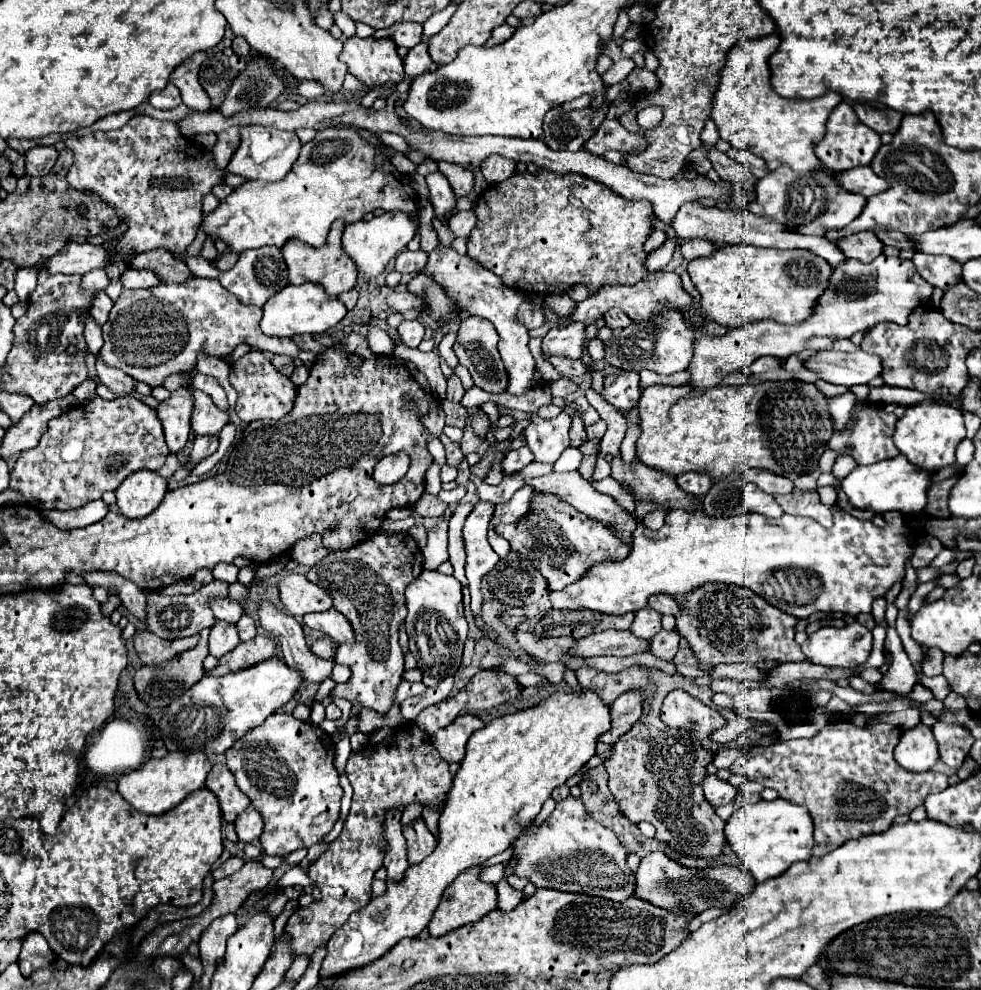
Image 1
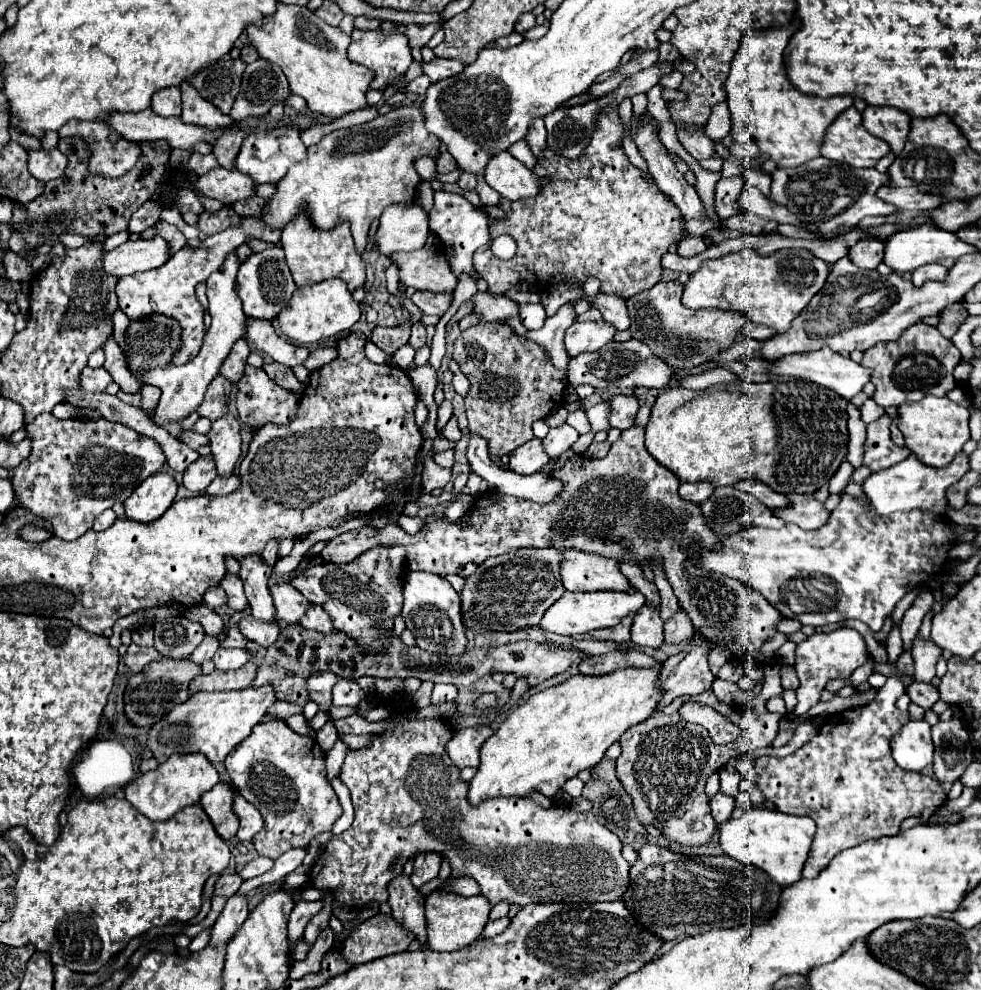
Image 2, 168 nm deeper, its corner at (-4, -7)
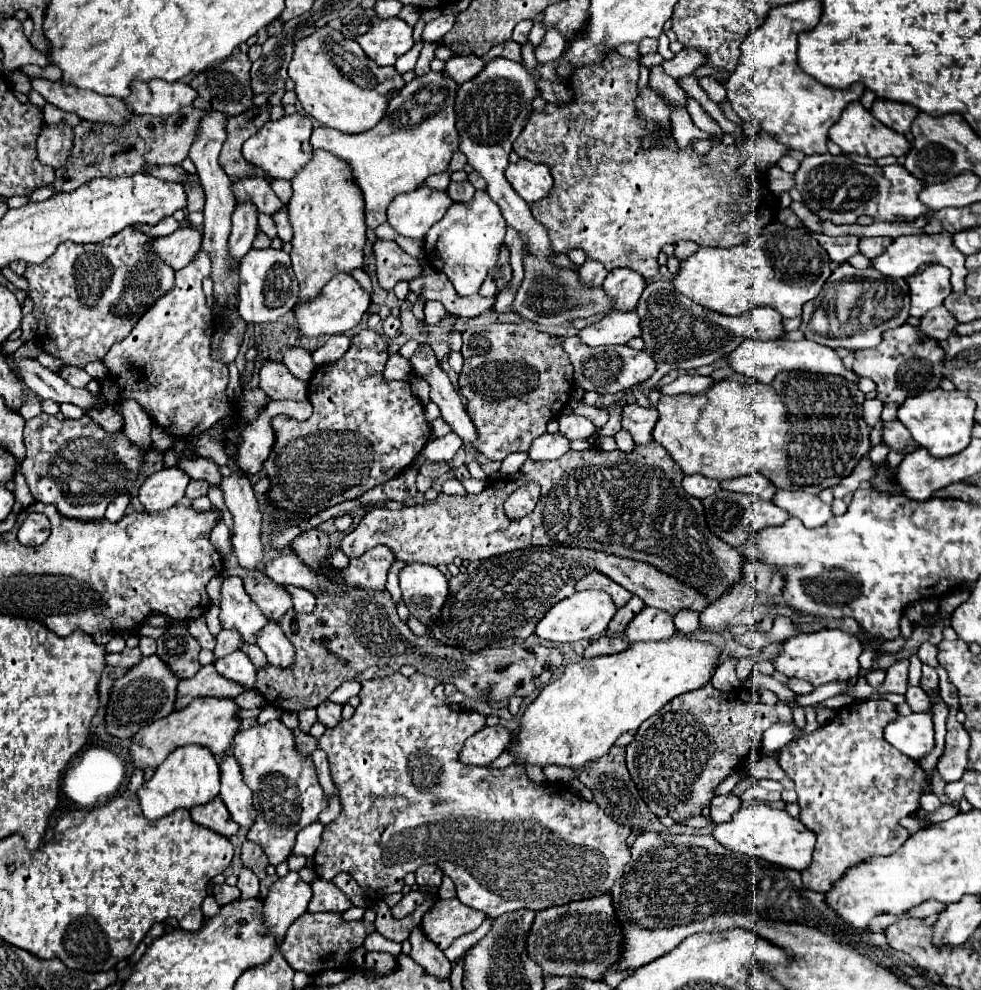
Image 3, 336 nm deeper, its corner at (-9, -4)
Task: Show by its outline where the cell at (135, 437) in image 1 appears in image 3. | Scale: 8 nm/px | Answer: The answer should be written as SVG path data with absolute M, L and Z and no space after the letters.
M42 412L26 422L24 442L28 444L22 474L34 500L54 504L60 514L78 520L102 518L112 496L134 490L144 466L142 450L126 440L122 432L106 434L90 416L72 420L62 412L56 416Z

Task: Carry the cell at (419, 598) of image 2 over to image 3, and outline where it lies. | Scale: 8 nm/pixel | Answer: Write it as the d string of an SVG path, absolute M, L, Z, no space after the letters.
M418 562L406 564L400 570L400 588L412 616L426 626L438 616L438 610L442 608L442 602L446 602L448 594L444 574L436 566Z

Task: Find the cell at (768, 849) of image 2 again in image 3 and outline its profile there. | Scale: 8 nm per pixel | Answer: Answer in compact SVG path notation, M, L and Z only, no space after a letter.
M752 804L748 808L740 808L730 822L716 824L712 836L732 852L762 858L794 870L804 870L810 864L814 850L814 834L810 834L810 830L806 830L800 820L792 818L788 812L774 810L768 804Z

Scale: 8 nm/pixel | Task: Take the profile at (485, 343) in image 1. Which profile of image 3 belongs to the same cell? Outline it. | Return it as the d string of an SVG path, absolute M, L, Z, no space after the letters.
M490 324L466 330L462 340L464 366L458 386L466 398L466 412L478 430L476 452L492 462L502 462L514 452L528 452L532 440L546 432L548 420L568 404L574 388L562 338L526 328L526 324Z

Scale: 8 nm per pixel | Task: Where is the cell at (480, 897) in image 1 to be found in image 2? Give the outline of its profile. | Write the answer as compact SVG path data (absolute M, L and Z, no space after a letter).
M433 891L425 903L427 915L427 947L433 951L457 951L473 943L485 929L491 913L491 901L487 897L463 897L453 891Z

